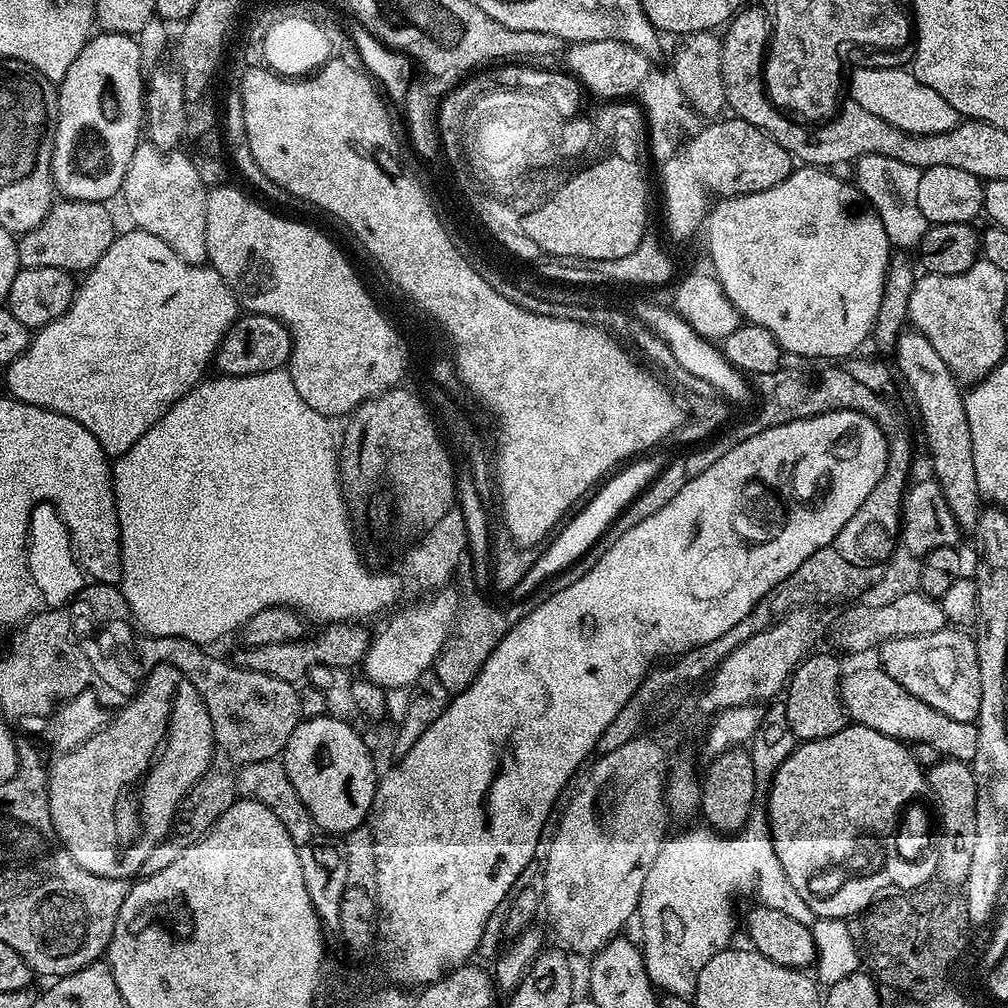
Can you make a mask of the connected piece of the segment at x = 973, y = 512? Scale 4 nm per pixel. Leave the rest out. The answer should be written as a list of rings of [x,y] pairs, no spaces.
[[[915,330],[901,332],[894,349],[895,356],[895,371],[901,381],[908,380],[908,388],[912,391],[913,398],[916,399],[920,420],[924,423],[924,440],[928,443],[929,454],[932,455],[931,475],[939,482],[942,494],[946,498],[946,506],[950,506],[950,514],[954,514],[960,529],[972,530],[979,520],[982,497],[978,490],[978,474],[974,474],[974,444],[971,442],[970,425],[966,418],[965,393],[962,389],[960,390],[961,381],[953,376],[946,366],[946,362],[942,362],[938,350],[934,350],[934,346],[930,346],[930,342],[921,332]]]

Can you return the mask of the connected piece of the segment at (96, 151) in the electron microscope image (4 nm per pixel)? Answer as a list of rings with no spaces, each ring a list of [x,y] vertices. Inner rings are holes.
[[[101,31],[82,46],[82,54],[78,54],[70,70],[66,70],[66,78],[58,81],[58,126],[52,147],[52,182],[61,197],[108,202],[115,192],[117,195],[123,189],[134,150],[142,143],[142,129],[146,124],[145,97],[146,73],[141,67],[136,36]]]

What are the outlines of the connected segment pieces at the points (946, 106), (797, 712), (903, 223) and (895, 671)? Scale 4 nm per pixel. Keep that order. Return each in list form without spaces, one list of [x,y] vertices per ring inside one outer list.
[[[862,66],[848,76],[849,99],[856,105],[869,110],[870,114],[882,118],[896,129],[912,135],[932,136],[956,129],[962,122],[958,110],[942,94],[937,94],[930,86],[919,82],[911,69],[892,66]]]
[[[818,652],[796,665],[796,671],[786,685],[786,695],[782,700],[790,730],[800,742],[830,738],[830,734],[838,734],[838,730],[846,726],[844,703],[840,701],[840,664],[830,653]]]
[[[876,153],[860,156],[854,162],[852,170],[854,184],[861,197],[879,214],[883,228],[887,232],[889,243],[900,250],[915,249],[930,227],[930,223],[918,207],[918,183],[921,169],[900,162],[888,155]]]
[[[946,626],[934,634],[888,640],[878,649],[878,655],[880,655],[878,664],[886,674],[890,674],[890,678],[894,678],[894,682],[898,682],[898,686],[910,690],[914,698],[922,698],[922,702],[946,714],[946,718],[954,718],[957,722],[973,722],[978,714],[982,691],[979,682],[977,651],[973,637],[967,631],[966,633],[959,632],[956,628],[959,627]]]

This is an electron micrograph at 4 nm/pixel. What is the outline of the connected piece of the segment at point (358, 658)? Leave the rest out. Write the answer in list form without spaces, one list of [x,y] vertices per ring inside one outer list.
[[[332,622],[321,627],[317,636],[274,642],[270,646],[244,646],[234,657],[237,668],[254,670],[258,674],[270,674],[270,678],[282,678],[282,682],[296,684],[311,668],[352,668],[361,663],[370,643],[370,632],[360,622]]]

